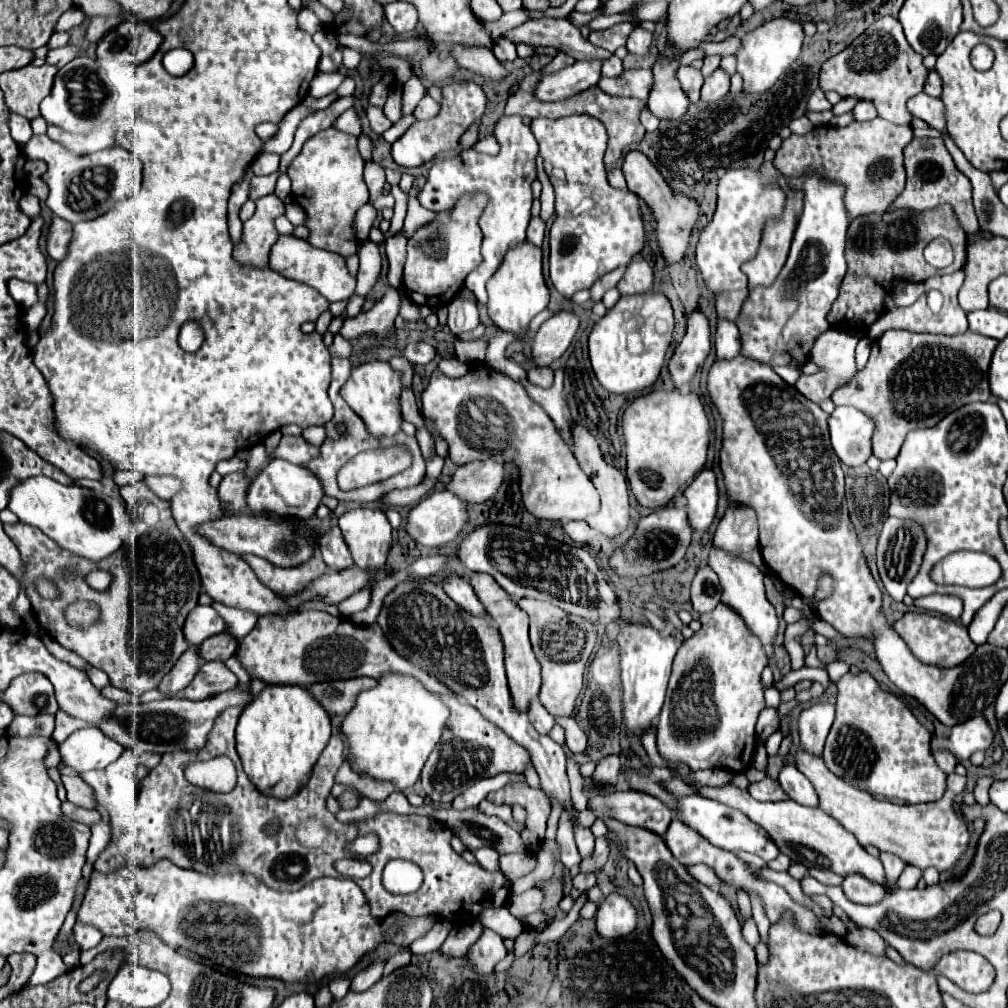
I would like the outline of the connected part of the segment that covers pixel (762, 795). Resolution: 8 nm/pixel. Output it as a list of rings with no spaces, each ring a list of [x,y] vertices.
[[[765,777],[757,783],[751,783],[747,787],[747,791],[757,801],[781,801],[781,799],[785,799],[785,793],[783,793],[781,785],[777,785],[777,781],[771,779],[771,777]]]

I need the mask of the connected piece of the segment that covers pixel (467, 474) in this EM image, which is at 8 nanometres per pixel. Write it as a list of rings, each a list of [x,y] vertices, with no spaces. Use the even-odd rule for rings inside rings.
[[[473,461],[457,467],[447,483],[447,491],[465,503],[483,503],[495,495],[505,479],[505,469],[497,461]]]

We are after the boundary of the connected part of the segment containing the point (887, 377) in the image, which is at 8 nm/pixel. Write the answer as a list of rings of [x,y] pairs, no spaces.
[[[887,331],[879,341],[871,347],[871,357],[867,365],[853,377],[853,381],[833,393],[835,405],[851,405],[863,411],[867,417],[875,421],[873,431],[873,455],[877,459],[895,459],[905,435],[915,427],[933,427],[937,425],[949,411],[959,409],[961,405],[973,401],[989,401],[991,391],[987,383],[987,369],[991,363],[991,355],[997,347],[997,339],[989,339],[983,335],[975,335],[967,331],[957,337],[929,337],[927,333],[911,333],[911,331]]]

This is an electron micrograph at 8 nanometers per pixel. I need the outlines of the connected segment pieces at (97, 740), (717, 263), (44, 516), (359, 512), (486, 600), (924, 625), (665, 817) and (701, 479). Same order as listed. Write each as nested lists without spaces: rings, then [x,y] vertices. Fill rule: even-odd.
[[[83,727],[71,733],[59,745],[63,763],[67,767],[73,767],[77,773],[105,769],[109,763],[117,761],[123,751],[125,749],[117,745],[117,741],[107,737],[99,727]]]
[[[731,169],[721,177],[717,193],[717,211],[711,223],[701,231],[697,243],[697,267],[713,293],[745,289],[745,273],[741,271],[741,263],[755,255],[765,219],[779,215],[785,199],[785,193],[777,185],[763,187],[761,181],[757,181],[755,169]]]
[[[31,477],[17,485],[11,493],[9,509],[21,523],[41,529],[61,549],[69,549],[71,553],[91,561],[99,561],[115,553],[131,533],[131,517],[121,499],[77,485],[65,487],[49,477]]]
[[[355,507],[339,517],[339,529],[355,565],[361,569],[385,567],[393,529],[381,509]]]
[[[471,573],[469,575],[471,587],[475,589],[475,595],[479,597],[479,601],[483,603],[485,611],[493,617],[503,645],[505,645],[505,667],[507,667],[507,679],[509,679],[509,691],[511,691],[511,699],[513,699],[513,707],[521,713],[525,713],[529,709],[529,703],[533,697],[539,695],[541,689],[541,667],[531,651],[531,643],[529,643],[529,627],[527,627],[527,613],[511,599],[509,593],[505,593],[503,587],[497,585],[497,581],[487,575],[487,573]]]
[[[909,611],[905,613],[899,621],[893,623],[893,631],[903,637],[907,647],[913,651],[913,655],[927,663],[927,665],[937,665],[937,667],[957,667],[961,665],[967,657],[973,655],[975,643],[969,639],[967,629],[959,625],[957,621],[943,617],[943,615],[933,615],[933,613],[919,613],[919,611]]]
[[[617,791],[609,797],[589,799],[589,807],[601,819],[617,819],[627,825],[651,829],[657,835],[665,835],[673,811],[661,803],[657,797],[641,791]]]
[[[711,469],[701,471],[693,483],[683,491],[687,499],[687,517],[693,531],[705,531],[717,509],[717,483]]]

